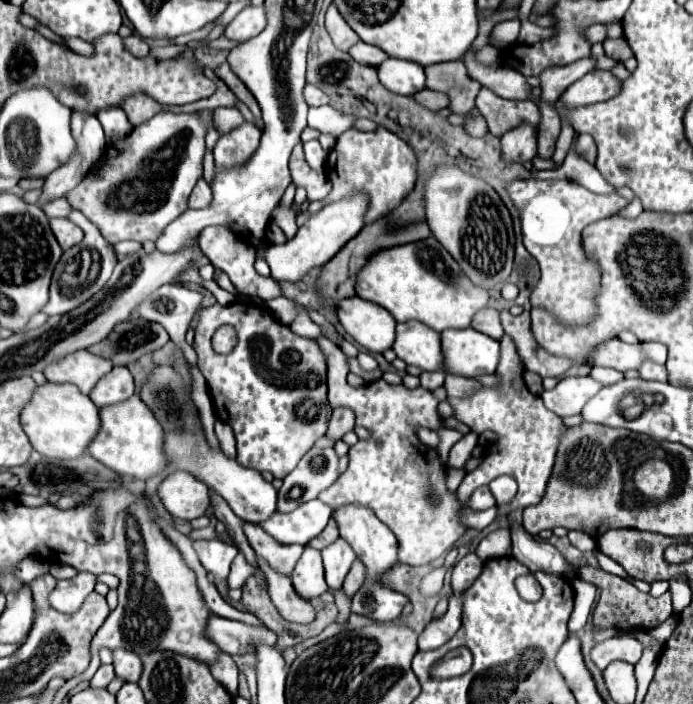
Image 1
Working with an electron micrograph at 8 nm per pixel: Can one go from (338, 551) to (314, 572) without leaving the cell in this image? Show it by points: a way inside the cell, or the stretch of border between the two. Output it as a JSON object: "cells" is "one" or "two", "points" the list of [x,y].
{"cells":"two","points":[[321,550],[326,583],[328,584],[328,587],[330,587],[331,590]]}

